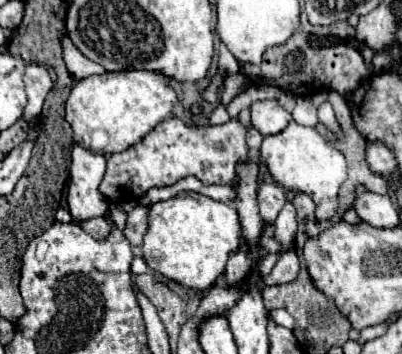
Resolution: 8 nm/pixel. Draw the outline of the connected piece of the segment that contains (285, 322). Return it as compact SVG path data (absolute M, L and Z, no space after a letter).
M284 309L269 311L269 317L278 324L278 326L284 326L284 328L290 328L290 330L294 328L294 318L292 318Z

